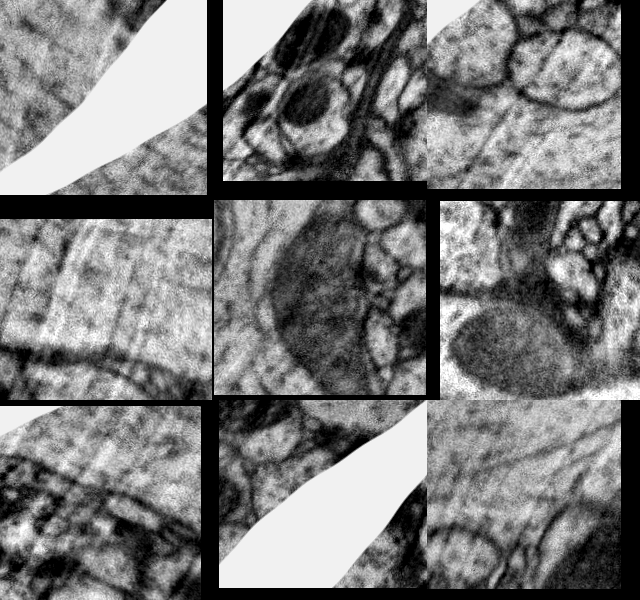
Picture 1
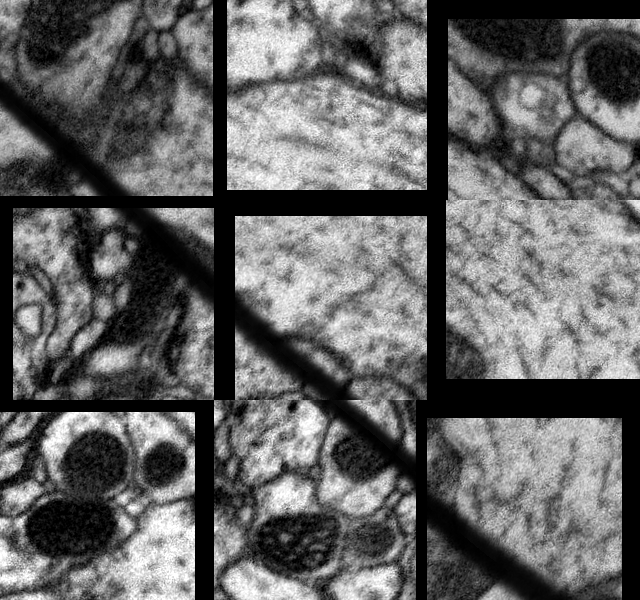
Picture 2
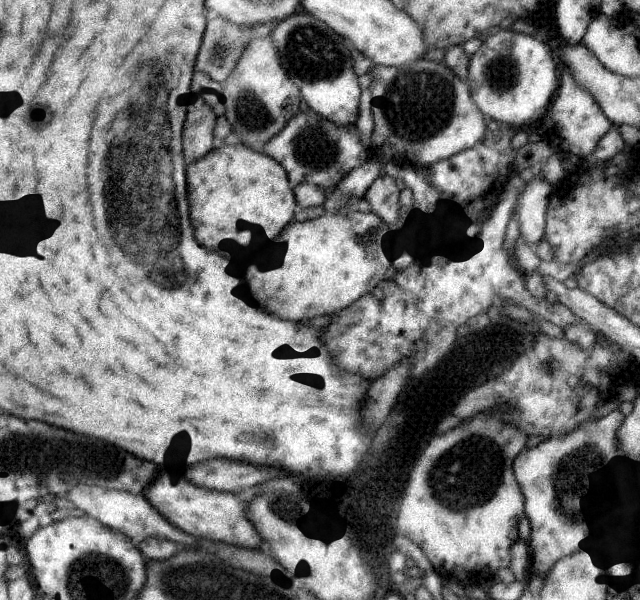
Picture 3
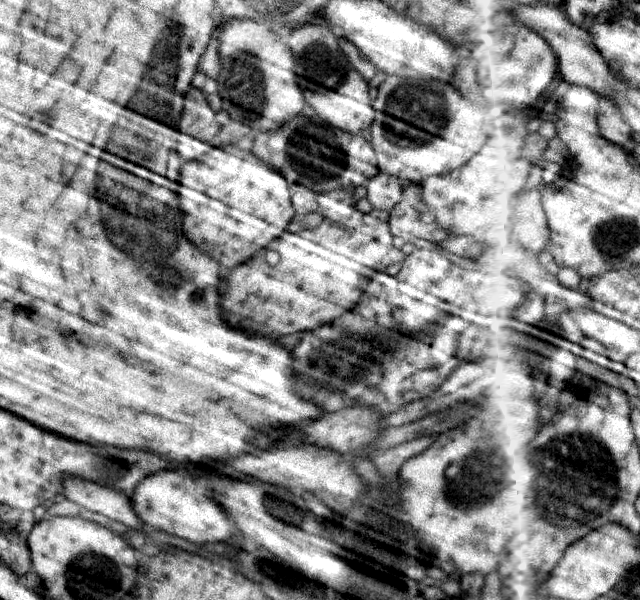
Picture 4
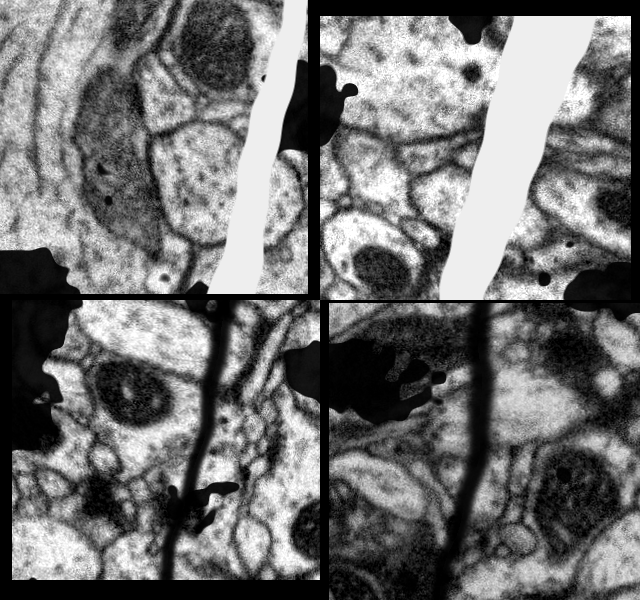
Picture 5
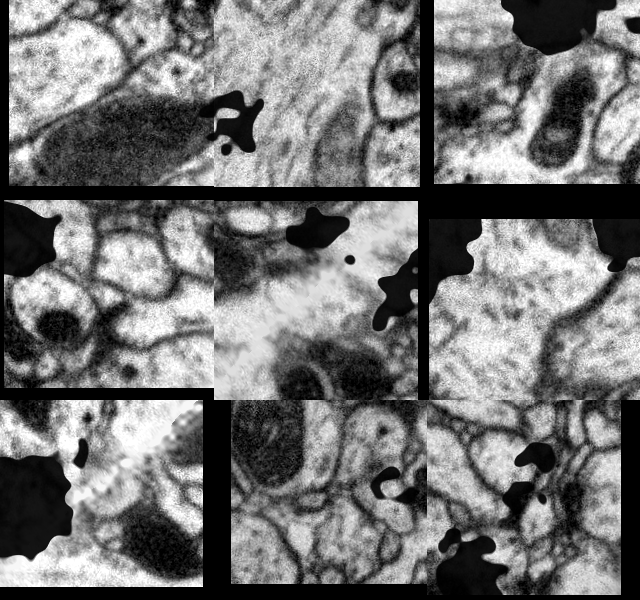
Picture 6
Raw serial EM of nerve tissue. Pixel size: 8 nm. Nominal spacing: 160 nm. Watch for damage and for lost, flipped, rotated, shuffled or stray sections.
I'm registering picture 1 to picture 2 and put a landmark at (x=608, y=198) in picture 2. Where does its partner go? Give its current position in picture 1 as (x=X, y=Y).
(x=84, y=509)

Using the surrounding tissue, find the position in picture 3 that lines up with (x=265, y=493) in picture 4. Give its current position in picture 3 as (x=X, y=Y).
(x=264, y=485)

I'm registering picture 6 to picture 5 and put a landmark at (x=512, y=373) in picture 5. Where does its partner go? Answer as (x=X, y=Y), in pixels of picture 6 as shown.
(x=85, y=563)

